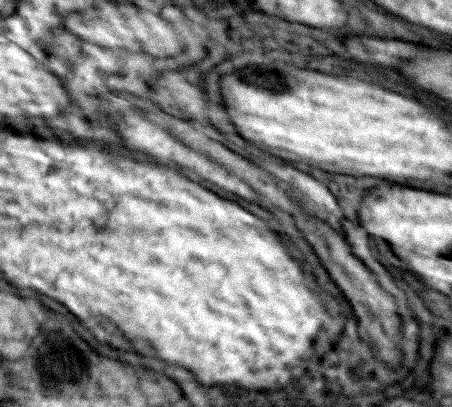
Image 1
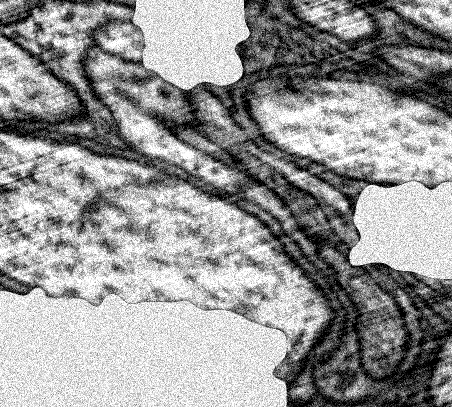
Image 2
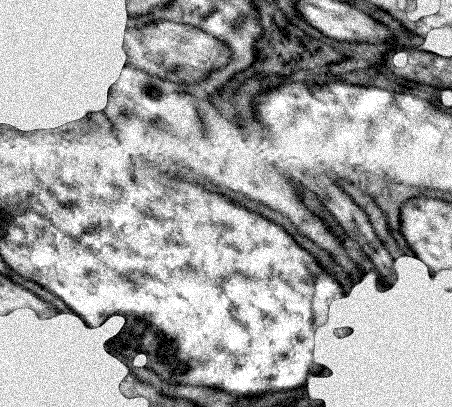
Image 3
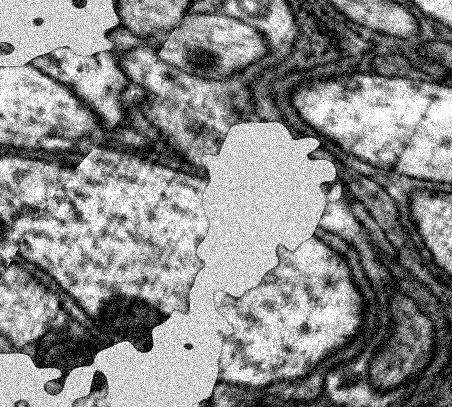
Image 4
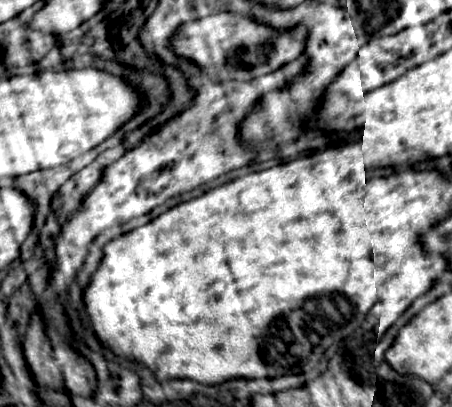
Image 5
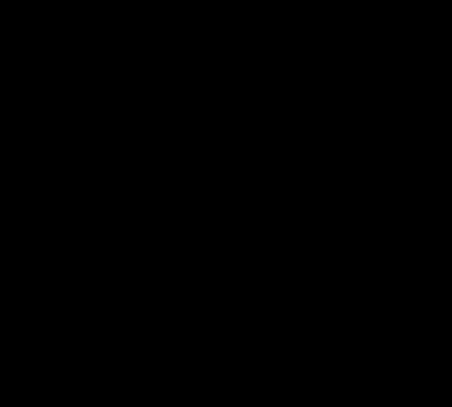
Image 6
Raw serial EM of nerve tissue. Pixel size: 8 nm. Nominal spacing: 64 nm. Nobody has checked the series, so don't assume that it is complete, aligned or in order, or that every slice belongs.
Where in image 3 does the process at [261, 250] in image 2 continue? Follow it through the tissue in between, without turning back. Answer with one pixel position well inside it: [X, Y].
[204, 294]

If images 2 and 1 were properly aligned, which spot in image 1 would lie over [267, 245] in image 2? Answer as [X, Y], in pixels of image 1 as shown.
[280, 250]

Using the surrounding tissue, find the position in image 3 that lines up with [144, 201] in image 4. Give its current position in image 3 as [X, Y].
[145, 215]

